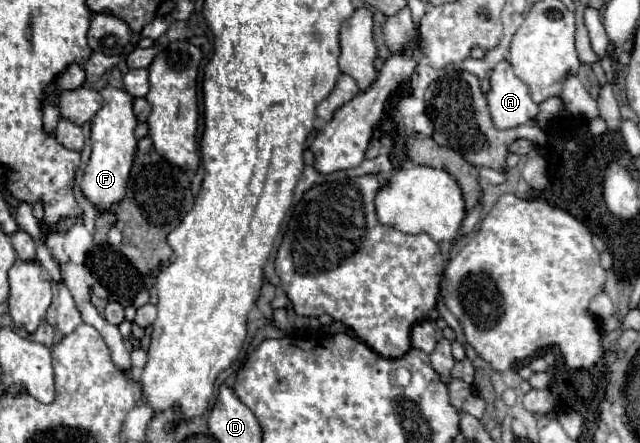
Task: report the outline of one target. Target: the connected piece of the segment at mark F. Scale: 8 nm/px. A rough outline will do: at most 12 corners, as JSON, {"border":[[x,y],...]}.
{"border":[[105,87],[81,191],[99,213],[127,193],[133,97]]}

